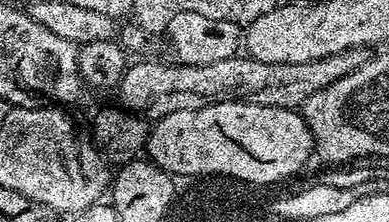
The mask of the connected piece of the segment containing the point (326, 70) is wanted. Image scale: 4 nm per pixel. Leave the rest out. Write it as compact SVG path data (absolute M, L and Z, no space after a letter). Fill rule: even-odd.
M349 49L308 63L264 63L249 55L220 59L220 63L207 65L138 61L122 76L121 104L146 119L161 119L176 111L196 111L221 101L251 101L277 109L297 110L305 106L312 95L323 93L336 79L356 71L371 57L370 49Z

